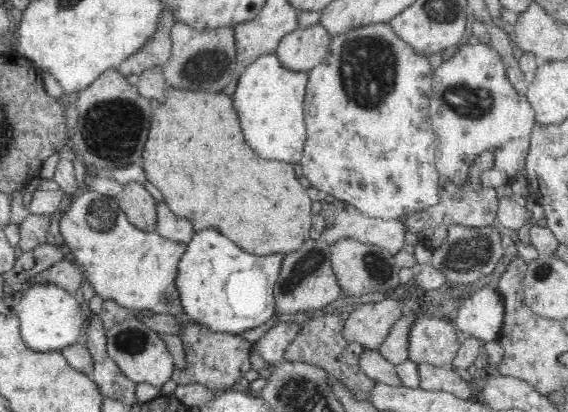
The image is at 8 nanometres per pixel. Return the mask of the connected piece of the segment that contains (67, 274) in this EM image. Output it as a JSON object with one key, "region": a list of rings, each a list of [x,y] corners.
{"region":[[[63,259],[57,264],[53,264],[51,268],[47,268],[45,272],[35,274],[31,278],[29,286],[39,283],[53,283],[74,294],[77,288],[83,285],[84,280],[85,276],[81,267],[75,265],[71,259]]]}

